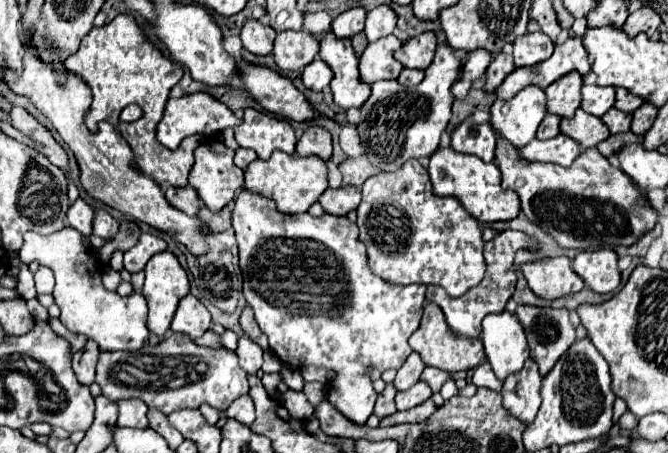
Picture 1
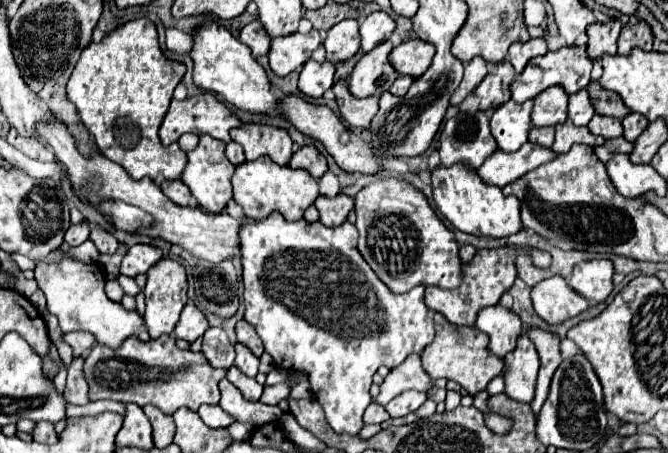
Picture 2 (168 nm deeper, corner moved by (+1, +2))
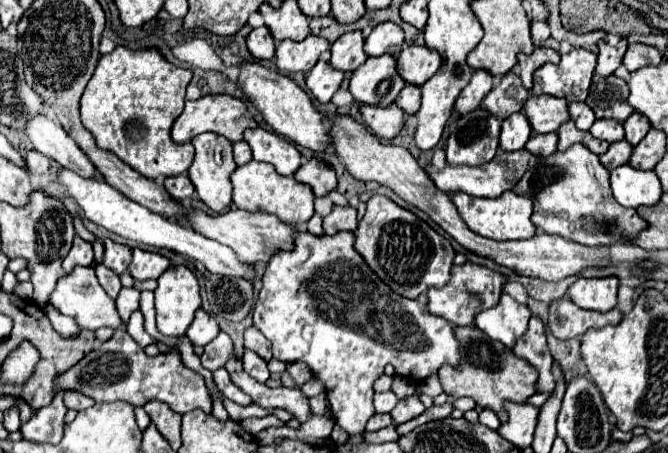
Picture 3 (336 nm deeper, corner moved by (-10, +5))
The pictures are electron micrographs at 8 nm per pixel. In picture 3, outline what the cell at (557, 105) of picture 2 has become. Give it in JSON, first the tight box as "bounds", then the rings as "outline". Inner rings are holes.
{"bounds":[523,96,569,134],"outline":[[[529,96],[527,102],[525,102],[523,112],[527,114],[531,130],[535,134],[555,132],[561,124],[565,124],[569,120],[567,102],[563,98]]]}

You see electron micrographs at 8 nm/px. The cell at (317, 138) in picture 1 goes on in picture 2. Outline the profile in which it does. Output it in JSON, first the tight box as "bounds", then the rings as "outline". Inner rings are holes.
{"bounds":[288,145,328,179],"outline":[[[304,145],[304,147],[300,147],[300,149],[292,155],[292,159],[290,159],[288,165],[294,167],[294,169],[306,169],[306,171],[310,171],[312,177],[316,177],[316,179],[320,179],[320,177],[326,173],[326,169],[328,169],[326,159],[324,159],[324,155],[316,149],[316,145]]]}

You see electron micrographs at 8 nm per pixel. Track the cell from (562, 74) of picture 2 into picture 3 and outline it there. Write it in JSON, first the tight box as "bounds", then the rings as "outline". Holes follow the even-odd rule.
{"bounds":[531,48,597,102],"outline":[[[573,48],[561,56],[559,64],[545,64],[533,76],[531,94],[559,96],[567,102],[583,102],[589,94],[597,56],[583,48]]]}

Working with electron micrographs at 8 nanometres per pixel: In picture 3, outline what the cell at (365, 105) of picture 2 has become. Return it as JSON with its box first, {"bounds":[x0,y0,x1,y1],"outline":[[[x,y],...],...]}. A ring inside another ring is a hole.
{"bounds":[361,104,405,140],"outline":[[[391,104],[389,108],[361,106],[361,114],[363,114],[365,124],[373,130],[373,134],[385,140],[397,138],[405,126],[403,110],[397,108],[397,104]]]}

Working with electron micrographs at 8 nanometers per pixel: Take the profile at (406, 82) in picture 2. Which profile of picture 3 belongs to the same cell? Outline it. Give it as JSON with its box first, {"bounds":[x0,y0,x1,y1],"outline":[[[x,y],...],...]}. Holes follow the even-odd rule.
{"bounds":[395,84,421,114],"outline":[[[407,84],[407,86],[399,92],[395,104],[397,104],[405,114],[415,114],[415,112],[419,110],[419,104],[421,104],[421,88]]]}

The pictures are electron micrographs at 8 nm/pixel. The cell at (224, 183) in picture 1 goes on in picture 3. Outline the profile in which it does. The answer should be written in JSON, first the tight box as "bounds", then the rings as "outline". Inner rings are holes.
{"bounds":[187,134,237,212],"outline":[[[199,134],[193,138],[195,146],[195,160],[191,168],[187,170],[187,176],[191,178],[199,198],[213,210],[213,212],[223,212],[231,204],[231,182],[229,176],[237,168],[233,162],[233,152],[231,152],[231,142],[219,134]]]}

